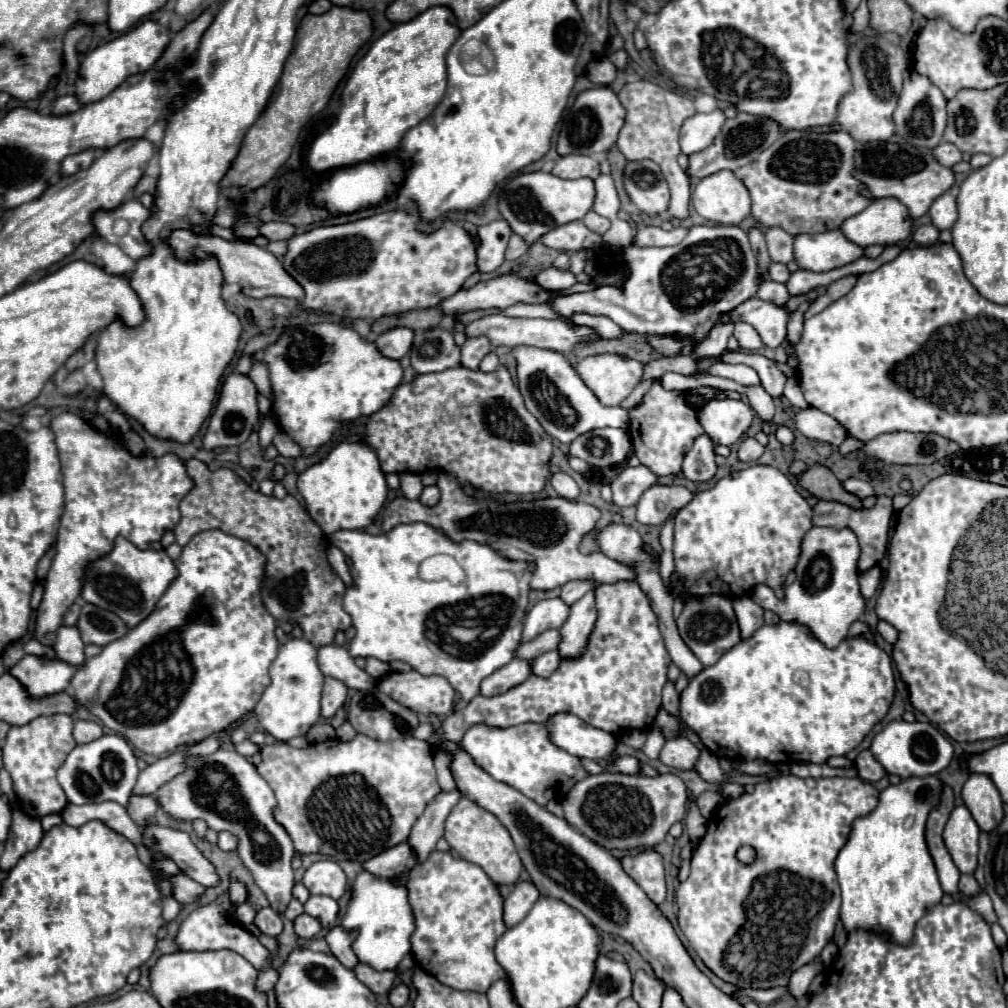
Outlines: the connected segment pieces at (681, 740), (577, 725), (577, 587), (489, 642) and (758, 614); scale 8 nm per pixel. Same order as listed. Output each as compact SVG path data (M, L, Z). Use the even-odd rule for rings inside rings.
M679 736L675 740L665 742L665 746L661 748L659 760L669 768L693 770L699 762L699 756L701 756L701 750L685 736Z
M555 714L543 728L551 734L555 746L577 758L609 758L615 750L615 738L611 734L579 722L573 714Z
M583 578L583 580L571 580L571 582L567 582L563 588L561 588L561 592L559 592L559 596L571 606L573 602L577 602L583 594L587 594L587 590L593 590L597 586L597 582L591 582L591 578Z
M423 522L399 524L387 534L377 536L359 530L339 530L329 538L329 542L341 548L347 558L351 558L353 584L343 596L343 608L353 618L353 626L357 630L355 638L347 644L347 650L353 658L377 658L383 662L403 660L421 674L445 676L465 702L471 702L471 698L479 694L479 682L483 678L515 658L513 652L521 642L523 618L529 596L529 578L533 570L529 562L507 560L489 546L477 542L455 544ZM469 606L475 606L479 610L477 618L465 618L457 614ZM451 626L483 626L483 634L477 640L469 642L469 646L465 646L451 638Z
M749 596L733 598L733 610L739 620L741 638L751 638L751 634L763 626L763 608L755 602L751 602Z

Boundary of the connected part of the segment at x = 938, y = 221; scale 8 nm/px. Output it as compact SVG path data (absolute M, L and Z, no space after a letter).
M945 192L943 196L939 196L933 206L929 208L929 216L933 226L937 226L939 230L951 230L951 226L955 224L957 218L957 204L955 204L955 196L951 192Z

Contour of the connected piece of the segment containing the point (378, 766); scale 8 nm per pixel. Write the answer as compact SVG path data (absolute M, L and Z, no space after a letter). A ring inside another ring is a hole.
M357 734L353 740L327 740L311 744L305 750L293 748L289 744L269 744L261 748L261 762L257 772L269 782L277 796L275 820L293 838L295 850L299 854L319 852L325 844L325 856L335 860L355 860L365 862L387 848L393 848L409 838L413 824L419 820L427 802L439 794L437 774L433 766L433 748L429 742L417 738L401 738L395 742L379 742Z

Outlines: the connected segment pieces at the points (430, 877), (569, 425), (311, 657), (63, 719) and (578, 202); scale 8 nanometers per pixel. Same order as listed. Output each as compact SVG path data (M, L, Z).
M435 850L423 864L411 870L407 888L415 914L411 956L421 968L445 986L481 994L505 976L505 970L495 960L495 942L507 930L503 924L503 898L479 866Z
M517 346L513 348L513 356L517 360L517 386L525 400L525 406L551 438L563 444L571 444L577 436L595 428L615 426L627 430L629 410L621 406L603 406L599 398L587 388L587 384L579 378L575 366L563 352Z
M291 638L279 646L279 656L271 666L271 684L255 706L255 716L267 734L279 742L289 742L305 736L319 720L319 700L323 688L323 674L317 666L317 648L307 640Z
M67 714L37 716L23 726L11 726L1 748L3 766L13 778L13 788L19 796L19 806L25 814L41 818L45 814L59 814L65 808L67 798L55 774L75 746L71 730L73 730L73 720Z
M525 172L517 174L505 182L499 190L499 214L509 222L511 230L525 240L527 246L533 246L537 238L551 232L553 228L581 220L593 206L595 190L591 178L577 178L577 180L563 180L555 174L547 172Z

